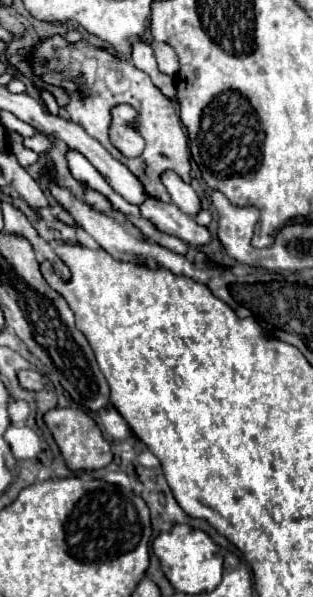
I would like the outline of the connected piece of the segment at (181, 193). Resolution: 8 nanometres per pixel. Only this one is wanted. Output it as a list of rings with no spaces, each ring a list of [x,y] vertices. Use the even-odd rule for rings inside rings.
[[[173,170],[163,172],[163,174],[161,174],[161,182],[165,184],[167,192],[171,194],[171,200],[173,200],[185,214],[195,216],[195,214],[199,212],[201,202],[199,202],[199,198],[197,198],[195,190],[193,190],[189,184],[185,184]]]

